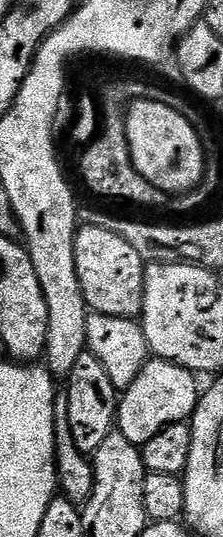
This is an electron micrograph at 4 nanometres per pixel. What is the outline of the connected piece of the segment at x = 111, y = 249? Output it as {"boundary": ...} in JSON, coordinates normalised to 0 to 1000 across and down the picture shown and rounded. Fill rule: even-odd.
{"boundary":[[[381,415],[341,436],[332,488],[377,561],[413,581],[570,596],[623,590],[646,561],[655,484],[583,451],[565,451],[565,443],[529,443],[529,436],[457,428],[457,421]]]}

